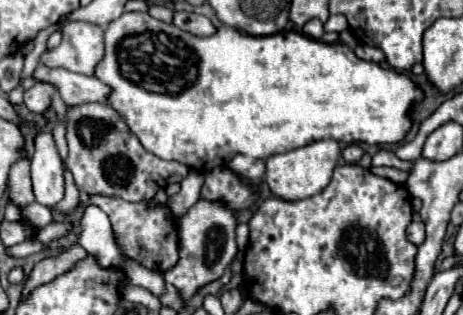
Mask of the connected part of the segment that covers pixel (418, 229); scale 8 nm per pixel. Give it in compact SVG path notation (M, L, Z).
M412 222L408 228L406 228L406 236L412 244L420 244L424 242L424 224L422 222Z

